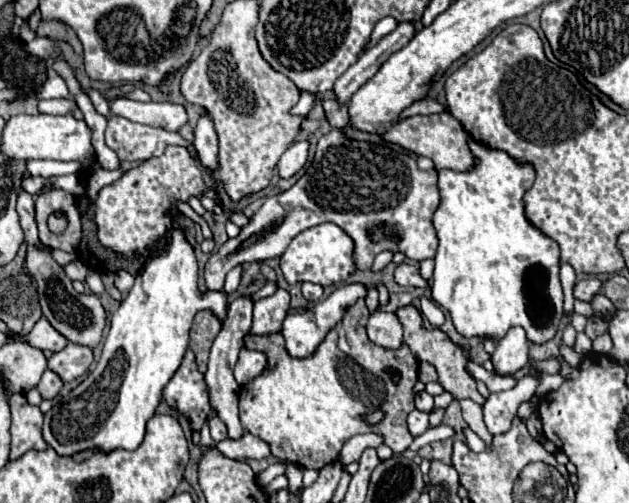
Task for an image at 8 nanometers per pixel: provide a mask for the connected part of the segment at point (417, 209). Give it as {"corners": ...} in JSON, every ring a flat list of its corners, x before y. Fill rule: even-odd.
{"corners":[[334,128,328,134,324,134,318,140,314,160,306,174,286,192,268,198,262,208,250,218,250,224,242,228,242,234,238,238,228,240,218,252,212,252,210,260,206,262,206,286,210,290,222,290,226,274,242,264,242,262,262,262,268,258,278,258,290,244,294,236,298,236,302,230,318,226,322,222,332,222,340,226,352,240,354,240,354,264,358,270,368,270,374,262,374,256,390,250,390,252,402,252,406,258,422,262,426,258,434,258,438,248,438,236,434,232,432,216,440,204,438,196,438,174,436,170,420,170,416,166,414,154,408,150,396,146,396,144,372,144,372,142,360,142,360,140,348,140,344,136,344,130],[274,198,282,206,280,218,274,218]]}

